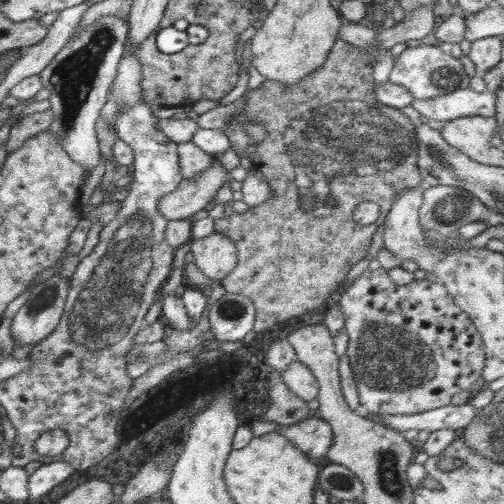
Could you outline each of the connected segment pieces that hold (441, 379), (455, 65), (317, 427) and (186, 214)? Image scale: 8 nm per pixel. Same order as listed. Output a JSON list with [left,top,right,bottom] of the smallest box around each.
[[338,268,486,414],[389,44,470,100],[277,416,334,458],[159,157,231,221]]

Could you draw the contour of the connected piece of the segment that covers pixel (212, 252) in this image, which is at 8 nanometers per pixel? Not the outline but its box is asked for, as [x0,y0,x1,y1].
[190,233,239,282]

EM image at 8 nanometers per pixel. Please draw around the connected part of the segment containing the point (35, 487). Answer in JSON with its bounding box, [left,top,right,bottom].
[27,460,75,500]

